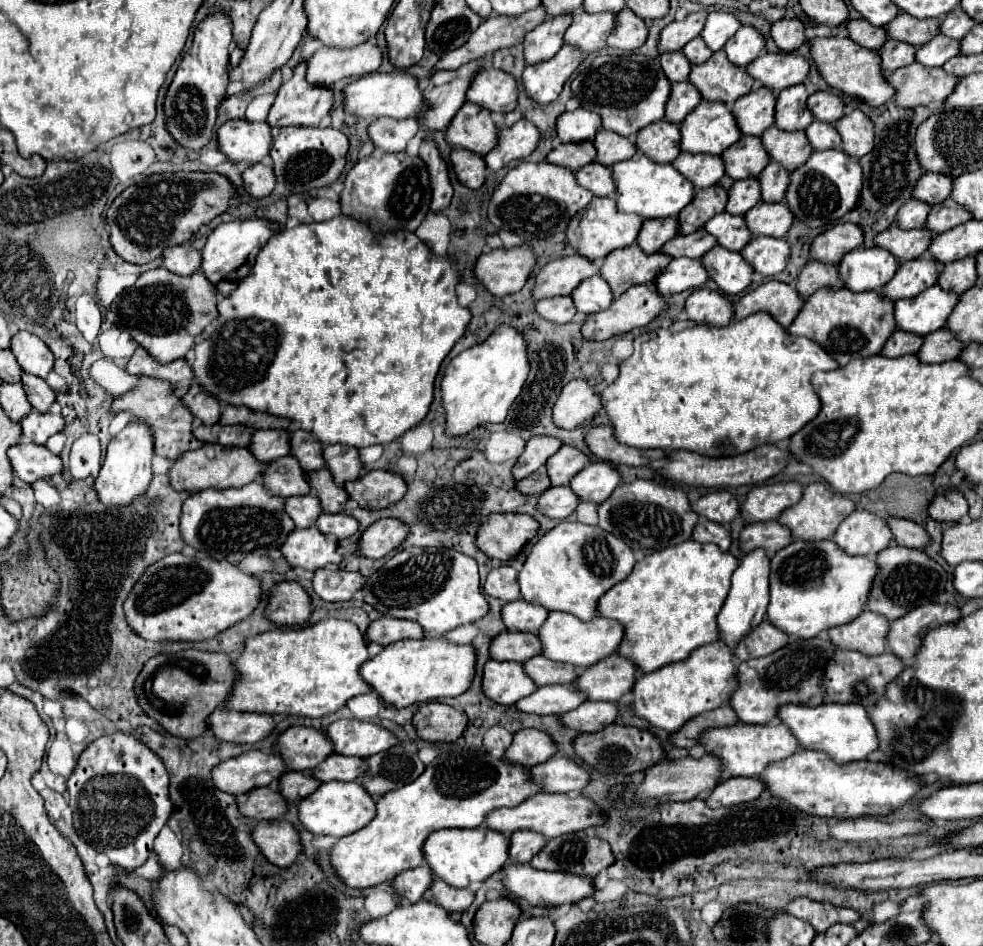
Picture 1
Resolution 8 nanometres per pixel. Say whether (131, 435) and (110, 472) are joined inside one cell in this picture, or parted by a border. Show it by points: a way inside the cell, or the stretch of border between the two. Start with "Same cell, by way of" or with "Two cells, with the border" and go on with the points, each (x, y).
Same cell, by way of (135, 449)

